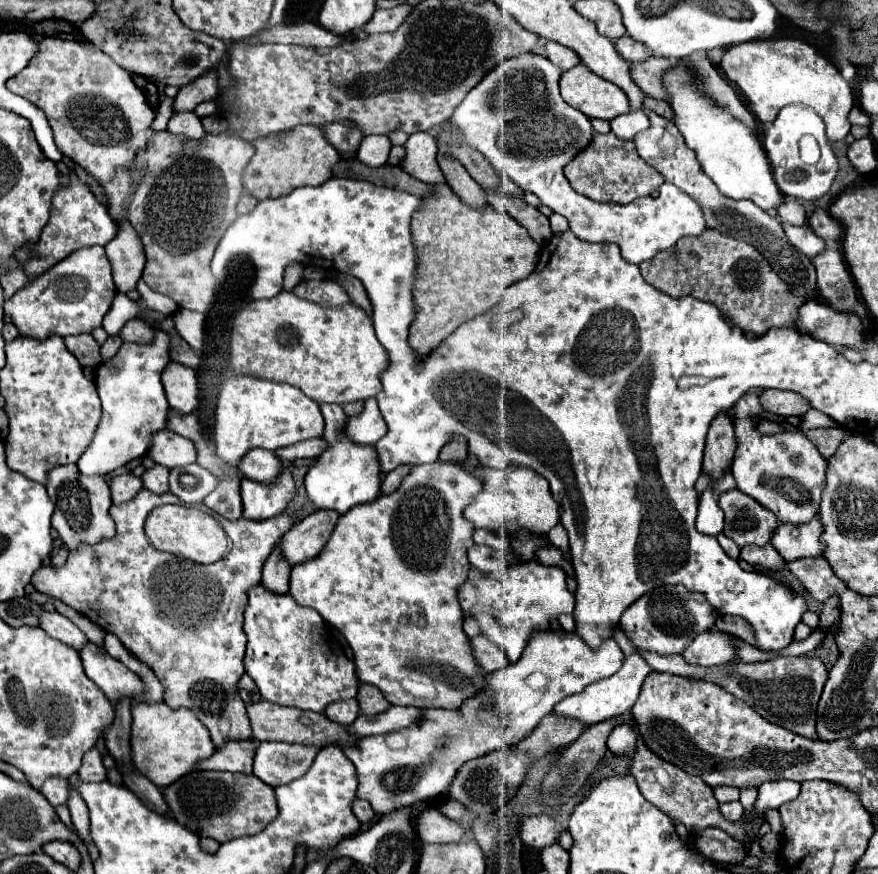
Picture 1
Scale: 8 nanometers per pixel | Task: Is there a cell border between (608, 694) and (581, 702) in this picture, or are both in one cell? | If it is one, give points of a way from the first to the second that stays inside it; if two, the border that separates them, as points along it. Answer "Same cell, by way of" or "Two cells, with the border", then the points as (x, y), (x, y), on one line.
Same cell, by way of (595, 699)

